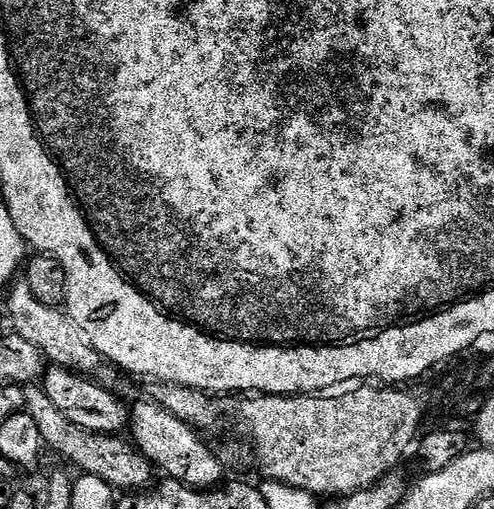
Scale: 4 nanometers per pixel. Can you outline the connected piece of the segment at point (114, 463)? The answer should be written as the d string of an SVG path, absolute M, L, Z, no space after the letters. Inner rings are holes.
M32 383L25 388L25 412L33 415L37 422L37 431L41 431L41 439L48 450L60 453L67 461L72 461L79 468L80 474L97 479L105 479L111 488L116 491L143 491L152 484L151 473L153 466L151 460L140 453L130 440L110 433L90 433L77 423L69 423L57 406L45 395L42 384ZM123 489L123 490L122 490Z

